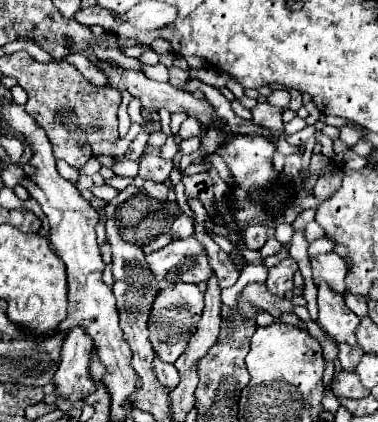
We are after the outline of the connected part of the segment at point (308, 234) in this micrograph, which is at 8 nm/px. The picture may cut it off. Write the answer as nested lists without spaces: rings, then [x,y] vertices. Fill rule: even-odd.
[[[308,222],[306,224],[306,228],[304,228],[304,238],[306,238],[306,242],[310,244],[310,242],[314,242],[314,240],[318,240],[318,238],[322,238],[324,236],[324,230],[320,228],[320,224],[318,222]]]

